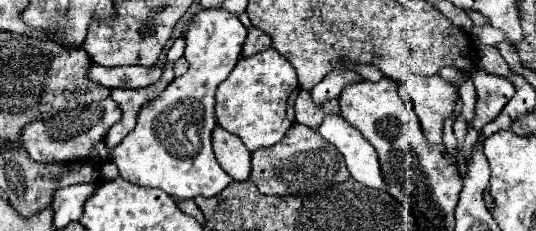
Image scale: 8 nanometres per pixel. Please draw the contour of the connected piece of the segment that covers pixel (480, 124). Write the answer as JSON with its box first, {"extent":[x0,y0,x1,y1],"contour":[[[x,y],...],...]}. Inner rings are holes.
{"extent":[470,70,516,130],"contour":[[[478,70],[478,74],[474,74],[474,86],[476,86],[478,98],[476,98],[476,110],[474,110],[474,118],[472,118],[470,126],[474,130],[480,130],[500,114],[500,110],[514,96],[516,88],[510,80],[506,80],[502,76],[486,74],[482,70]]]}

